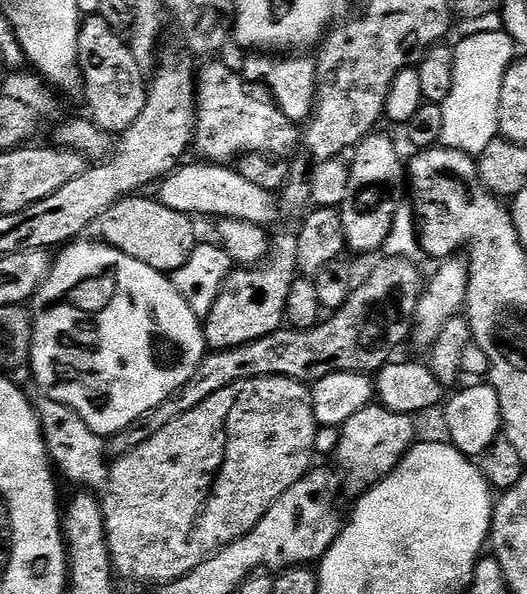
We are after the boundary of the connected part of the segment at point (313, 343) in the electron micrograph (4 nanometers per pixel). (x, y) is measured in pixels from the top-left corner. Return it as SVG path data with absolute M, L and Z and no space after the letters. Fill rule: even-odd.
M387 256L384 262L379 262L375 266L375 271L367 279L360 281L355 290L349 296L349 300L344 306L330 315L331 318L320 321L311 330L299 330L294 328L284 328L273 332L269 336L261 336L261 340L253 340L249 344L241 344L237 348L228 350L211 350L203 362L199 365L199 371L180 388L177 394L168 401L162 402L156 410L151 411L146 418L138 424L130 426L128 430L122 430L120 434L114 435L116 455L127 453L128 450L136 450L141 444L149 440L165 424L177 420L185 412L197 408L209 396L221 392L221 388L229 388L238 382L253 380L254 378L292 378L298 382L314 384L330 374L337 372L353 372L354 374L367 374L368 372L378 372L396 357L399 346L407 342L407 337L413 334L413 323L416 321L415 313L419 307L419 301L423 299L425 289L425 274L418 270L411 263L412 259L407 256Z

